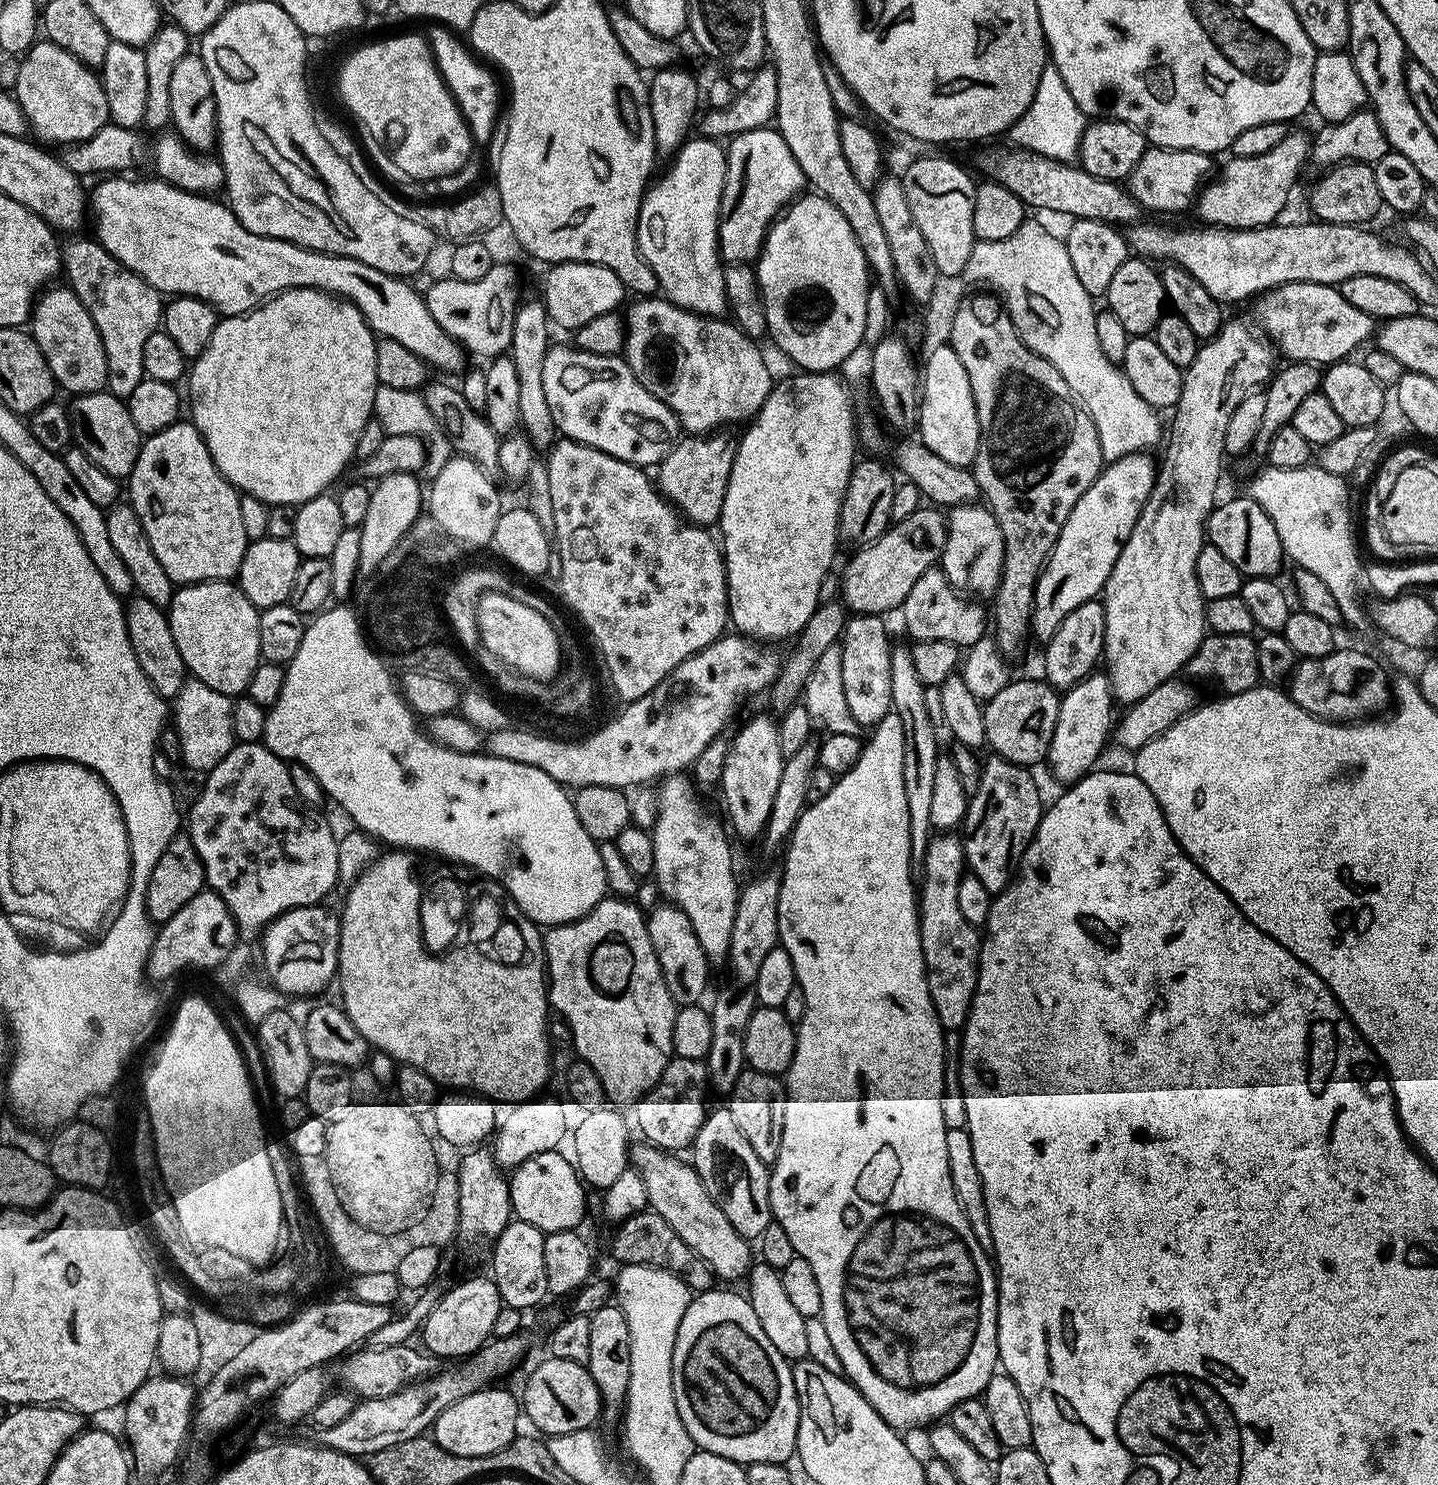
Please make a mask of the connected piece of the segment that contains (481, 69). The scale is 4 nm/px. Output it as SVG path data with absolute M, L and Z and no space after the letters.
M436 24L428 27L430 28L428 32L426 31L426 39L429 48L432 49L432 58L436 62L436 68L444 80L444 85L460 107L460 114L472 134L473 141L477 145L484 144L492 136L492 127L496 124L496 111L500 108L500 88L492 77L493 69L477 59L463 39L455 40L452 37L455 35L447 27Z

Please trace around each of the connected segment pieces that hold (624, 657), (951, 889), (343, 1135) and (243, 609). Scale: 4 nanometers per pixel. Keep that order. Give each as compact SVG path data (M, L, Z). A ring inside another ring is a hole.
M567 438L557 439L556 443L552 445L550 451L547 453L548 460L546 459L546 467L548 470L548 477L550 478L550 502L554 502L554 526L556 527L556 539L554 541L554 552L558 557L558 564L560 560L560 596L568 603L568 608L581 620L582 623L588 627L588 632L592 635L592 640L596 643L596 648L600 651L600 656L604 660L612 660L612 688L621 696L621 701L631 702L642 698L646 694L650 694L650 690L654 690L654 686L658 686L658 682L662 682L669 674L671 674L676 667L682 663L686 658L690 658L695 652L701 652L706 646L710 646L721 636L725 635L726 625L729 623L728 619L728 583L726 582L726 574L724 573L724 554L721 545L718 543L717 537L711 536L707 527L699 524L693 524L684 519L681 513L677 512L673 505L669 504L664 499L663 494L655 483L650 479L643 467L639 464L631 464L630 462L622 462L618 458L614 458L610 454L606 454L602 450L597 448L591 448L585 444L580 444L576 440L570 440Z
M936 834L929 839L922 861L924 885L918 888L918 915L924 967L938 1022L946 1030L960 1030L976 993L982 936L977 925L966 922L958 906L958 882L966 875L966 861L961 837L952 835L956 834Z
M353 1102L349 1104L346 1110L342 1110L340 1117L328 1124L328 1137L326 1138L326 1150L323 1156L329 1162L330 1178L336 1188L337 1196L340 1204L344 1207L350 1218L360 1223L366 1230L377 1232L380 1235L390 1237L399 1237L402 1232L407 1230L410 1224L422 1222L422 1218L426 1218L427 1211L430 1210L431 1204L434 1202L434 1190L437 1189L439 1168L438 1162L435 1160L433 1147L430 1144L430 1138L424 1129L425 1121L415 1116L413 1109L403 1102L395 1102L396 1104L359 1104Z
M227 580L186 584L173 591L166 611L170 634L174 634L185 669L206 686L228 697L247 693L250 678L262 657L258 642L260 612L250 598L246 598L244 591Z

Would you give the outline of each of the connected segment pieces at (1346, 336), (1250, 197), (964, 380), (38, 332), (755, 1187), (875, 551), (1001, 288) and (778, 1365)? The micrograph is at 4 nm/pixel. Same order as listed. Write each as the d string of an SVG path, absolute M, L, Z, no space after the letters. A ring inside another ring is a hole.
M1290 282L1255 297L1254 324L1278 349L1281 357L1292 362L1339 362L1353 355L1359 344L1373 339L1377 321L1362 314L1358 306L1350 306L1342 298L1339 287L1314 282Z
M1290 130L1278 146L1266 150L1266 154L1254 154L1254 158L1232 156L1229 164L1220 172L1220 177L1209 179L1194 201L1194 212L1201 216L1203 223L1217 228L1263 228L1275 221L1276 216L1288 204L1288 195L1312 155L1312 136L1309 133Z
M948 342L929 351L926 357L928 361L924 368L922 364L922 383L918 395L918 439L931 452L938 454L938 458L950 462L950 466L971 469L976 463L980 445L980 423L966 366L962 366L962 358L958 358Z
M51 288L35 301L30 317L30 335L36 339L38 350L42 350L52 377L68 394L85 396L105 391L108 382L106 350L102 350L102 338L98 334L98 326L94 326L94 318L90 318L86 306L82 306L71 288Z
M727 1106L709 1111L704 1118L704 1125L690 1145L690 1163L696 1173L702 1178L710 1198L714 1198L716 1205L730 1218L730 1226L738 1230L745 1240L759 1241L762 1230L773 1223L772 1207L770 1206L770 1175L769 1165L754 1154L750 1141L742 1130L738 1130L738 1122L734 1122L734 1114Z
M921 506L914 514L895 521L877 540L853 551L856 553L840 576L838 596L845 609L856 614L885 614L903 605L914 582L939 561L940 551L944 549L946 520L939 514L935 507Z
M1026 222L1018 226L1018 230L1010 234L1010 238L1002 238L998 242L977 240L970 250L970 262L966 262L962 276L965 281L973 280L974 283L980 284L976 286L988 283L987 287L999 295L1004 307L1008 309L1008 315L1011 316L1022 342L1031 352L1050 362L1050 366L1054 366L1058 374L1062 374L1066 386L1070 386L1072 395L1084 405L1088 417L1098 430L1098 442L1102 446L1105 461L1122 458L1127 452L1152 450L1156 443L1161 443L1161 413L1152 408L1150 402L1146 402L1146 398L1138 394L1138 390L1134 390L1123 367L1106 358L1098 342L1097 309L1092 308L1094 298L1082 288L1082 283L1078 282L1065 241L1059 235L1056 237L1054 233L1047 232L1040 224Z
M709 1290L693 1295L688 1303L686 1314L682 1314L682 1326L678 1326L678 1338L674 1342L674 1398L678 1406L678 1414L682 1418L682 1426L690 1434L693 1445L697 1449L714 1454L722 1454L722 1458L730 1458L742 1465L757 1464L758 1462L774 1462L775 1464L788 1464L796 1456L796 1439L800 1425L800 1399L796 1396L796 1387L792 1377L792 1364L770 1343L766 1338L766 1330L758 1322L758 1314L754 1314L752 1304L743 1295L736 1292L716 1292Z

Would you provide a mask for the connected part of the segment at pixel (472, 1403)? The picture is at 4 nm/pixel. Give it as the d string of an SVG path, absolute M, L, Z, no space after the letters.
M487 1386L485 1388L480 1388L474 1393L467 1394L464 1398L458 1399L458 1402L454 1402L453 1405L446 1406L444 1410L440 1414L438 1414L438 1418L436 1419L436 1423L432 1425L430 1429L431 1439L436 1441L438 1446L442 1446L442 1450L446 1450L450 1454L458 1454L459 1456L465 1456L466 1458L474 1458L475 1456L489 1456L490 1454L494 1454L498 1450L502 1450L506 1446L510 1446L512 1441L517 1439L518 1431L516 1432L516 1427L519 1426L520 1420L522 1424L522 1404L519 1399L516 1400L511 1396L510 1393L507 1392L504 1388L494 1388L496 1386Z

